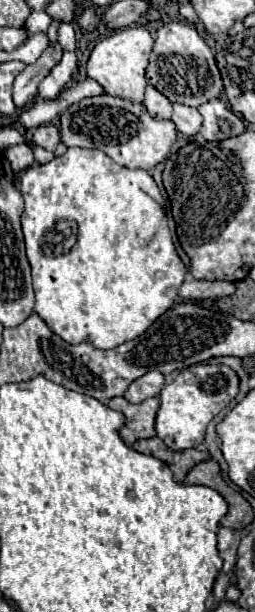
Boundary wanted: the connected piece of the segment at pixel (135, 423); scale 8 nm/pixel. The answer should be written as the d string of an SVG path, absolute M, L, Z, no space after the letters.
M113 397L107 405L115 411L121 411L127 417L125 427L121 429L121 437L129 447L139 439L155 437L155 415L159 409L157 397L145 399L139 405L133 405L123 397Z

